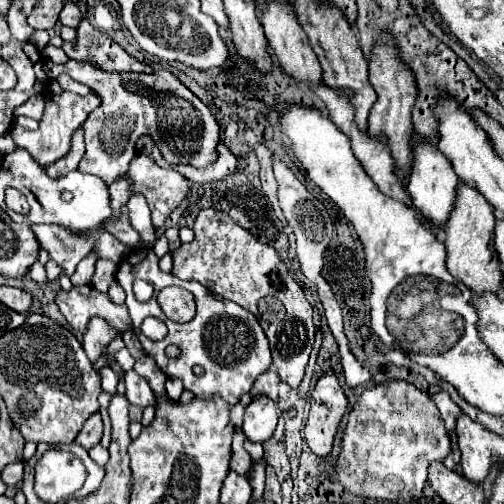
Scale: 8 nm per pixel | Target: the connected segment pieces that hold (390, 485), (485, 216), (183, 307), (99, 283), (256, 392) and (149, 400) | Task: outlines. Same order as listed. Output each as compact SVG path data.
M391 380L367 388L361 394L355 408L349 412L341 446L343 450L337 462L337 476L347 490L377 500L399 500L399 498L415 498L421 494L427 480L429 464L435 460L443 462L445 456L449 454L449 434L443 428L439 410L435 408L433 400L425 392L421 392L409 382Z
M461 184L457 188L457 198L447 220L445 230L445 248L447 248L447 270L455 280L461 280L467 288L477 294L497 292L503 284L503 272L493 248L493 226L495 216L491 204L487 204L485 196L479 194L477 188Z
M169 286L169 288L161 290L157 296L157 302L159 302L161 310L165 312L165 316L173 322L189 322L195 316L193 294L183 288Z
M97 260L97 268L93 274L93 288L99 292L107 292L109 284L115 280L115 272L117 272L117 264L111 260Z
M267 370L267 372L263 372L257 380L255 380L255 384L253 384L253 388L251 388L251 396L269 396L271 400L277 400L277 384L279 384L279 374L277 372L273 372L273 370Z
M127 370L123 376L125 382L125 396L129 398L131 404L135 406L153 406L157 408L157 398L145 378L141 378L135 370Z

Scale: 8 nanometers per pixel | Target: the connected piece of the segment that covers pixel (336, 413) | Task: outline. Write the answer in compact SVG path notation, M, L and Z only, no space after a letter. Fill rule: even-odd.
M321 376L311 392L311 412L305 424L305 440L317 456L327 456L331 452L345 408L347 396L339 386L337 376Z

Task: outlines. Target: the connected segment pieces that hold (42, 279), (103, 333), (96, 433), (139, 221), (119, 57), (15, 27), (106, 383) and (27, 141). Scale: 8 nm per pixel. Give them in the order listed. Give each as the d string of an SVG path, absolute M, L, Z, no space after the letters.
M35 262L35 264L31 266L29 278L31 278L33 282L41 284L41 286L47 286L47 284L49 284L49 282L47 282L47 276L45 276L45 268L43 268L43 264L39 264L39 262Z
M93 318L89 322L89 330L85 332L83 336L83 348L85 348L85 354L89 356L89 360L95 364L101 356L101 350L115 338L119 336L119 332L115 332L105 320L101 318Z
M95 412L95 414L85 422L85 426L81 428L81 432L77 434L75 442L77 442L79 446L83 446L85 450L89 450L89 448L93 448L95 444L99 444L101 434L103 434L103 424L101 424L101 418L99 418L99 412Z
M141 194L131 196L129 202L127 202L127 208L129 208L131 226L141 234L145 246L153 246L157 238L155 238L155 228L151 224L151 212L149 212L145 198Z
M81 20L77 26L77 38L73 42L65 42L63 50L69 58L91 62L107 72L153 72L153 66L147 66L127 54L117 42L93 28L87 20Z
M11 6L7 20L9 20L9 28L17 40L29 40L29 36L33 34L33 28L27 24L27 16L23 14L21 8Z
M105 366L105 368L99 372L99 376L101 376L101 382L103 382L103 390L109 392L109 394L115 394L117 384L119 384L117 372L113 372L109 366Z
M47 92L45 94L45 110L43 110L39 130L31 132L31 130L23 130L23 128L13 128L11 136L13 136L15 144L19 148L25 148L35 160L39 160L41 166L49 166L51 162L63 158L69 152L73 130L77 130L99 104L101 104L101 100L95 98L93 94L79 96L79 94L73 94L73 92L63 92L63 94L57 96L57 94Z

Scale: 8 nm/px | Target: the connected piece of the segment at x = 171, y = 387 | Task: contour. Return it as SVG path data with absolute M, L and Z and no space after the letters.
M168 377L165 388L168 396L172 400L179 400L179 396L181 396L181 392L185 390L184 385L181 380L178 378Z

